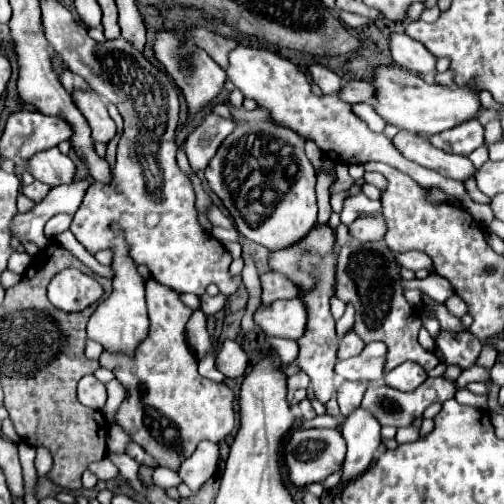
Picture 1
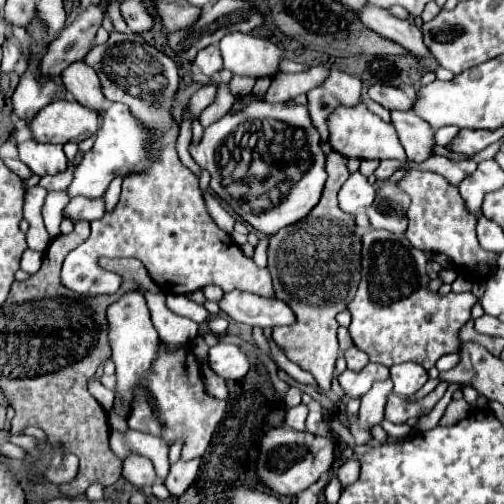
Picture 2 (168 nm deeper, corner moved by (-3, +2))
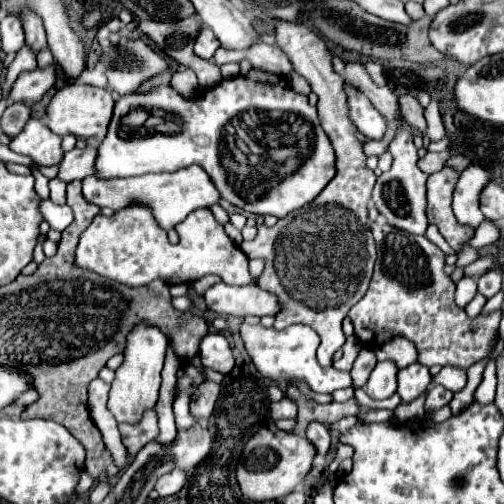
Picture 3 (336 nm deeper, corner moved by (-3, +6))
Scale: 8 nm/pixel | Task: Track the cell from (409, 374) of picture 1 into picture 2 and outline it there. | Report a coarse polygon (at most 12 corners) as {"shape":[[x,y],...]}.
{"shape":[[417,363],[391,367],[393,393],[415,395],[427,383]]}

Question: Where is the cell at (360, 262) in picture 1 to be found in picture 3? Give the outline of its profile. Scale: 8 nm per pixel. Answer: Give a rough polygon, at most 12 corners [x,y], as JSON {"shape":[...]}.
{"shape":[[373,223],[375,273],[357,339],[417,345],[425,367],[487,359],[501,309],[453,303],[427,237]]}

